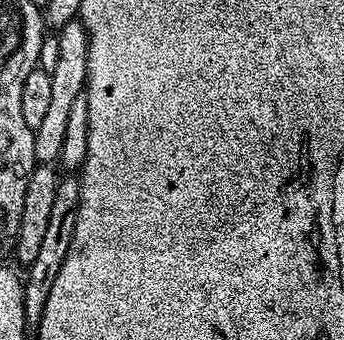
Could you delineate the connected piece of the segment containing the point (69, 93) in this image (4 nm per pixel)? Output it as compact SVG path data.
M74 20L56 31L59 40L59 60L55 68L49 71L51 76L51 101L49 110L45 113L39 128L33 131L35 140L35 156L38 163L53 164L58 161L63 152L63 139L67 137L67 119L71 116L71 108L75 100L82 97L85 92L85 84L89 80L89 69L87 68L87 48L89 37L85 26L80 20Z

